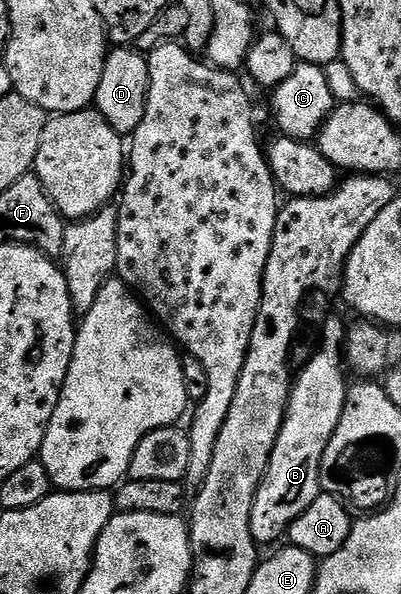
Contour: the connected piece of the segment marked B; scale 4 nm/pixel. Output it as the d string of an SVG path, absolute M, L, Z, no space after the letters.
M325 345L306 363L305 370L296 374L285 422L251 507L251 535L258 546L265 547L280 537L282 540L289 532L289 524L299 519L299 515L303 515L303 511L315 503L317 494L322 492L321 460L343 415L347 392L345 373L347 365L342 350L340 353L335 346Z

